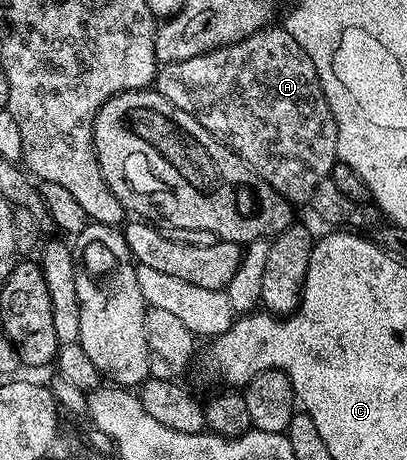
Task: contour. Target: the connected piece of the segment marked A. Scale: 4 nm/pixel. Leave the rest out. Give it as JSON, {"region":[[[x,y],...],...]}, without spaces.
{"region":[[[264,26],[235,43],[227,44],[226,47],[215,47],[214,50],[206,51],[203,55],[188,57],[188,61],[172,61],[161,64],[156,72],[156,89],[165,99],[172,101],[172,105],[176,105],[176,109],[184,109],[184,113],[196,117],[196,121],[200,121],[200,125],[204,125],[204,129],[208,129],[208,133],[212,133],[227,149],[239,155],[271,189],[284,196],[290,204],[309,204],[314,198],[314,191],[320,185],[320,181],[329,179],[330,171],[334,168],[338,157],[338,150],[336,149],[336,133],[338,130],[336,129],[336,121],[330,112],[328,101],[324,97],[322,82],[316,73],[316,65],[312,61],[312,57],[308,57],[308,53],[304,53],[304,49],[300,49],[300,45],[296,45],[296,37],[292,37],[292,33],[288,33],[285,26],[274,26]]]}

